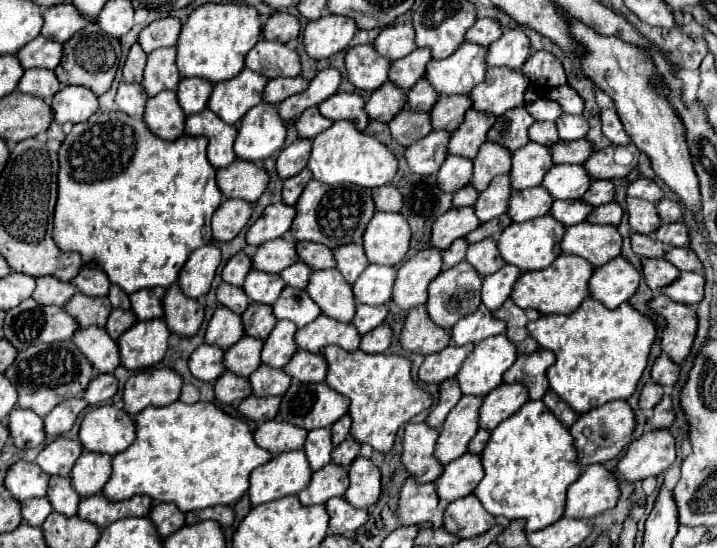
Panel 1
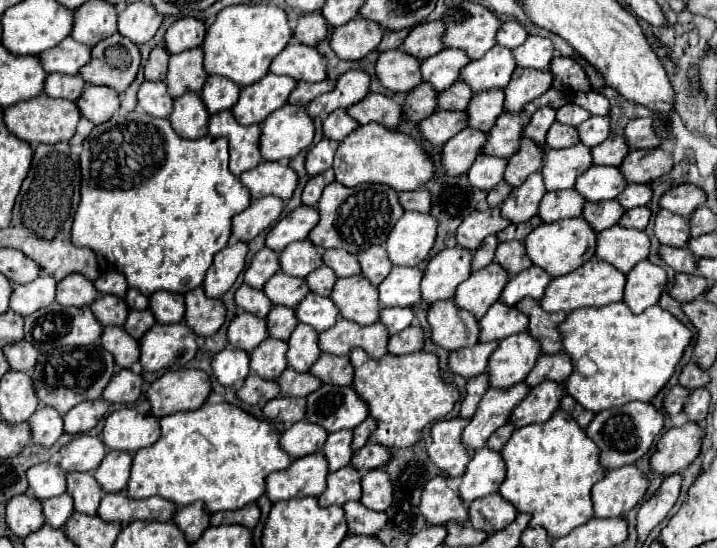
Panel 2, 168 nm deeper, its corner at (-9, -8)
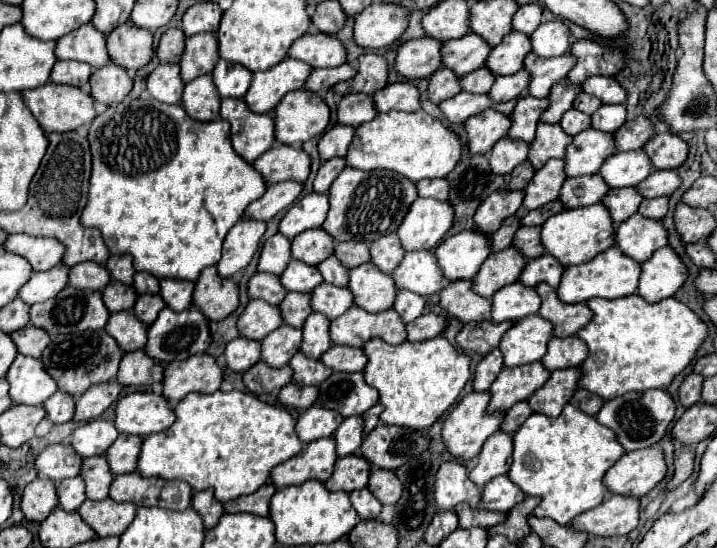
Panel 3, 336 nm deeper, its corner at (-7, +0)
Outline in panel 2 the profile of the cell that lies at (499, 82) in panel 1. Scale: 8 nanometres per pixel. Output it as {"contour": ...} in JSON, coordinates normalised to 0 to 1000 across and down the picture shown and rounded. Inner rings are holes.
{"contour":[[[720,124],[714,135],[711,153],[706,157],[706,204],[725,204],[731,190],[742,186],[745,179],[756,175],[770,157],[770,131],[767,128],[739,128],[739,124]]]}

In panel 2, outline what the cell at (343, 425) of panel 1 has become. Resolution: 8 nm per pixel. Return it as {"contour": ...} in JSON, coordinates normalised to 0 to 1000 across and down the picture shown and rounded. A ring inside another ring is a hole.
{"contour":[[[513,759],[502,777],[497,777],[491,785],[494,788],[494,821],[502,821],[513,807],[513,799],[522,785],[524,785],[524,766],[519,759]]]}

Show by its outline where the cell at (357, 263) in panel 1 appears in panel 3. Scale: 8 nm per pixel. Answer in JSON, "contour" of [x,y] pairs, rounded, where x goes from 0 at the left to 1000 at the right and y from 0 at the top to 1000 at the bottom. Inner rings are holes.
{"contour":[[[538,427],[536,434],[519,442],[516,449],[516,478],[527,489],[544,500],[561,474],[563,456],[558,449],[558,438],[552,427]]]}

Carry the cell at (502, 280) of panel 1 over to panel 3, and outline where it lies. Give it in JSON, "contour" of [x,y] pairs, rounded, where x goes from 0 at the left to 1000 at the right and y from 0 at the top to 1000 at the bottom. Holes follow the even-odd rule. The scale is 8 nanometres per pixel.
{"contour":[[[756,464],[748,474],[736,474],[722,515],[731,522],[748,522],[750,515],[762,515],[770,526],[778,526],[781,518],[781,504],[784,504],[787,485],[781,478],[775,478],[775,471],[770,471],[767,464]]]}

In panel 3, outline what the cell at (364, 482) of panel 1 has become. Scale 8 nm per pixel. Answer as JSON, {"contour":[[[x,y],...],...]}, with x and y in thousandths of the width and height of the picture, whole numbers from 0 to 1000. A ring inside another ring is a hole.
{"contour":[[[519,854],[516,858],[516,876],[513,876],[513,894],[519,894],[519,901],[533,920],[552,920],[558,901],[561,901],[561,883],[547,858]]]}

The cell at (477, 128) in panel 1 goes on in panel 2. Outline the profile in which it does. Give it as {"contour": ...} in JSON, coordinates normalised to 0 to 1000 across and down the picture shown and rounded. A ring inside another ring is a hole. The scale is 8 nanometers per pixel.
{"contour":[[[734,204],[725,208],[700,208],[689,226],[689,237],[681,241],[681,259],[675,281],[689,281],[695,288],[711,288],[722,277],[731,230],[739,223]]]}

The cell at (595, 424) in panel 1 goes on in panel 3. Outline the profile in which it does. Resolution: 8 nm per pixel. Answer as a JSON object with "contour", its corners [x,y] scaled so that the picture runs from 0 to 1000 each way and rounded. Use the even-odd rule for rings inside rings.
{"contour":[[[901,712],[901,715],[879,715],[865,726],[845,730],[837,752],[831,755],[831,766],[842,774],[845,781],[856,785],[865,814],[879,825],[890,818],[912,814],[932,785],[932,774],[937,770],[943,752],[943,737],[926,712]]]}

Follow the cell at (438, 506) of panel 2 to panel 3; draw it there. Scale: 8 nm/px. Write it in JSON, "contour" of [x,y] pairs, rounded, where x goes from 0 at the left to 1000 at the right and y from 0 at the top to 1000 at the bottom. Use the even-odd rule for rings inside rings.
{"contour":[[[636,839],[614,850],[605,880],[605,912],[614,931],[630,931],[642,916],[653,916],[658,927],[667,927],[669,905],[669,894],[653,876],[650,850]]]}

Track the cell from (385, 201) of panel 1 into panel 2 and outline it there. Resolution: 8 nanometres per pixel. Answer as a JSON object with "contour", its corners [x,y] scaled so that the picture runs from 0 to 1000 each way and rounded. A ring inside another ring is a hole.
{"contour":[[[594,343],[577,347],[577,350],[561,350],[558,369],[563,383],[580,383],[580,387],[600,387],[603,380],[603,361]]]}

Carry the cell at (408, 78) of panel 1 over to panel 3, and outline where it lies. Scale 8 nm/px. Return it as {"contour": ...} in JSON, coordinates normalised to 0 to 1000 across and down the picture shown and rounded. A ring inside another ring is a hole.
{"contour":[[[656,58],[647,69],[625,73],[616,80],[616,120],[630,128],[639,142],[650,139],[653,131],[675,120],[678,102],[683,99],[683,84],[667,69],[667,62]]]}

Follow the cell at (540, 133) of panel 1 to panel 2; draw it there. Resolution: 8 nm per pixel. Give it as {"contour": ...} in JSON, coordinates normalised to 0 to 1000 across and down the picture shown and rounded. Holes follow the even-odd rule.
{"contour":[[[773,223],[773,230],[764,237],[764,248],[762,248],[764,270],[792,270],[806,259],[809,259],[806,237],[801,230],[781,226],[781,223]]]}

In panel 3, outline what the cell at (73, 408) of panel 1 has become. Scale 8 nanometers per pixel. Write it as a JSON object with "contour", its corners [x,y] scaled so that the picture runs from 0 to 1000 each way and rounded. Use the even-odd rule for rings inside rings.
{"contour":[[[162,697],[128,704],[128,712],[120,712],[109,730],[106,730],[106,752],[103,752],[103,770],[126,770],[137,763],[156,734],[165,730],[170,715],[170,704]]]}

